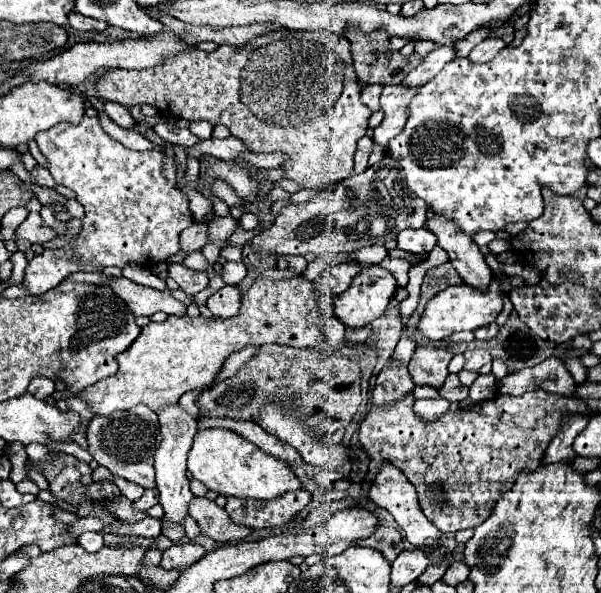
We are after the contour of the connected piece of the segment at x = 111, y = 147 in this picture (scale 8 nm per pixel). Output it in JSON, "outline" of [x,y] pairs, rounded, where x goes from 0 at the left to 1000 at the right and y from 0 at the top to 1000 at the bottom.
{"outline":[[[140,197],[130,211],[90,211],[80,221],[60,228],[63,248],[80,272],[80,288],[97,312],[106,312],[126,325],[130,342],[140,346],[140,366],[133,379],[133,393],[123,403],[123,413],[110,413],[100,420],[77,420],[73,427],[60,430],[40,464],[40,484],[50,497],[70,497],[103,477],[123,457],[170,457],[173,450],[206,450],[216,444],[250,450],[266,440],[280,440],[290,427],[300,423],[300,393],[303,386],[323,376],[319,356],[313,349],[313,332],[270,292],[273,258],[266,255],[220,255],[210,251],[203,241],[190,238],[183,228],[173,224],[160,197]]]}

